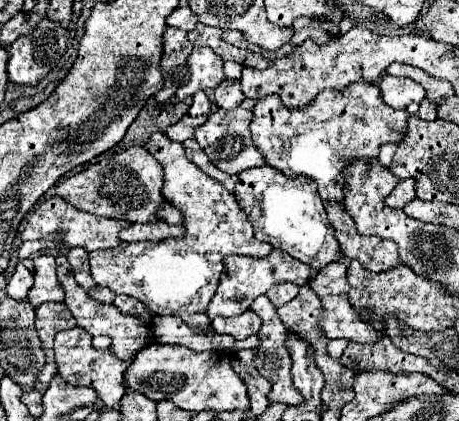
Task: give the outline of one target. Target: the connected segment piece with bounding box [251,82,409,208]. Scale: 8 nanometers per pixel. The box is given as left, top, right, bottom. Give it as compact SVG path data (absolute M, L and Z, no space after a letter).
M355 82L347 86L343 92L323 90L315 96L311 104L307 104L305 108L297 108L297 110L283 106L277 94L269 94L257 100L251 112L253 112L253 122L251 122L253 142L265 156L267 164L281 170L289 178L295 178L295 176L313 178L317 182L319 196L325 202L337 202L341 208L343 208L345 166L349 166L349 162L355 162L355 160L367 160L367 162L375 160L379 156L379 146L385 142L401 142L405 138L407 118L409 118L409 112L405 108L395 110L389 104L385 104L381 98L381 88L377 84L367 84L367 82Z

